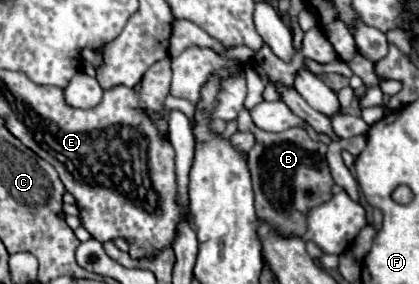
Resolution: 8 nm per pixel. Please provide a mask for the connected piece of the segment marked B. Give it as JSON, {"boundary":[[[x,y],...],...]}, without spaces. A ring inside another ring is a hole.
{"boundary":[[[252,125],[250,133],[256,137],[256,145],[248,153],[248,169],[252,175],[254,195],[256,195],[256,215],[264,221],[270,221],[278,227],[282,235],[302,235],[306,231],[306,213],[308,209],[328,201],[330,189],[334,185],[330,177],[330,169],[326,163],[326,145],[320,141],[310,139],[310,135],[304,129],[288,129],[282,133],[268,133]],[[306,191],[312,191],[314,197],[306,197]]]}

